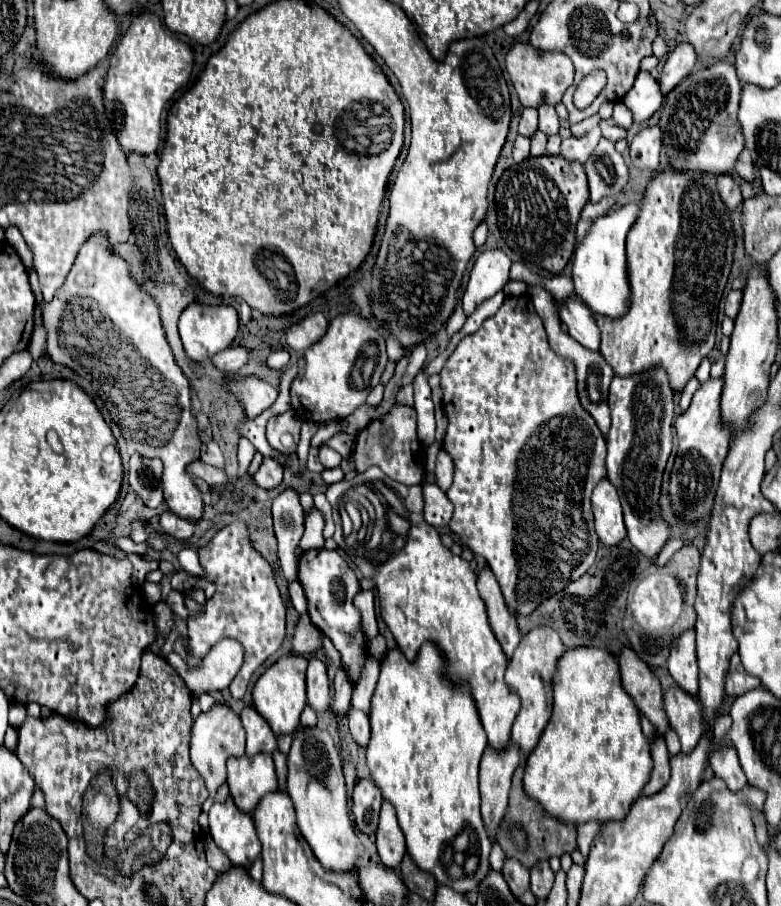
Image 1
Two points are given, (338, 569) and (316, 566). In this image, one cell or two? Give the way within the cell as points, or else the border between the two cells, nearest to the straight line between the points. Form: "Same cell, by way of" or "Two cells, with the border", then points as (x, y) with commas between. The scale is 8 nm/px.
Same cell, by way of (334, 571)

